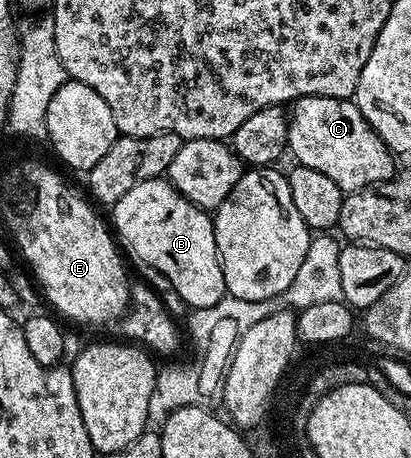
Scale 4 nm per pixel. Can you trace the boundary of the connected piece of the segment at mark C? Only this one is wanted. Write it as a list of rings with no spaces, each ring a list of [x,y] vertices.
[[[306,95],[302,99],[295,99],[288,111],[288,137],[286,146],[289,154],[295,155],[297,162],[308,169],[317,169],[332,181],[343,193],[358,191],[362,187],[370,187],[373,183],[385,183],[386,180],[395,178],[395,156],[380,141],[380,137],[364,121],[364,113],[360,113],[358,104],[353,98],[337,99],[336,97],[320,97],[319,95]]]

